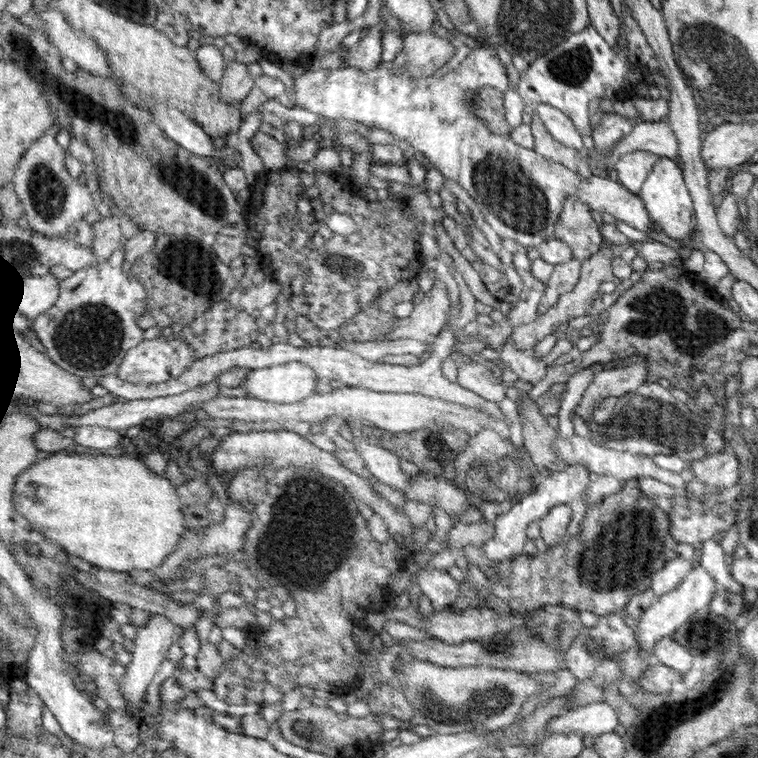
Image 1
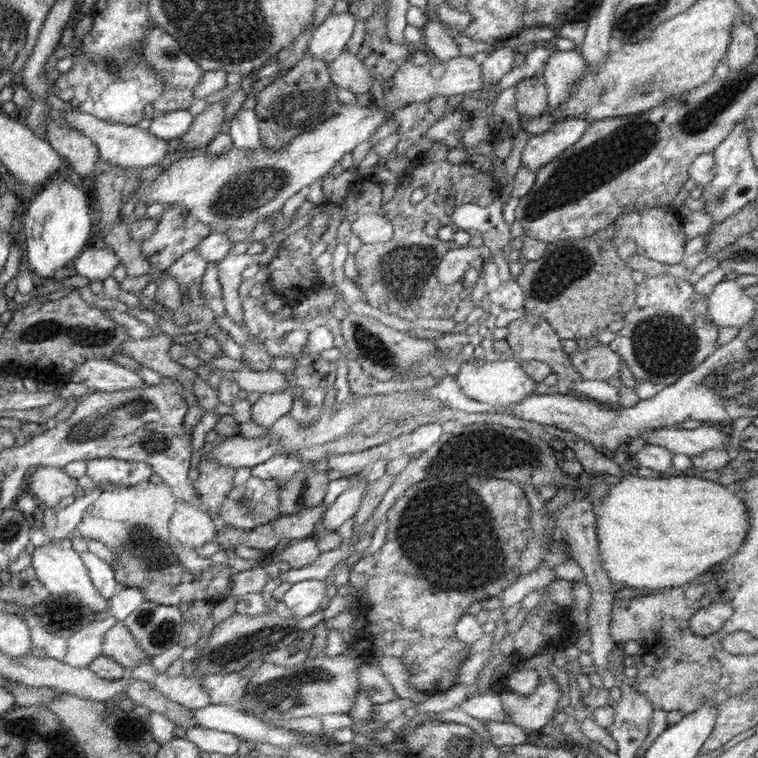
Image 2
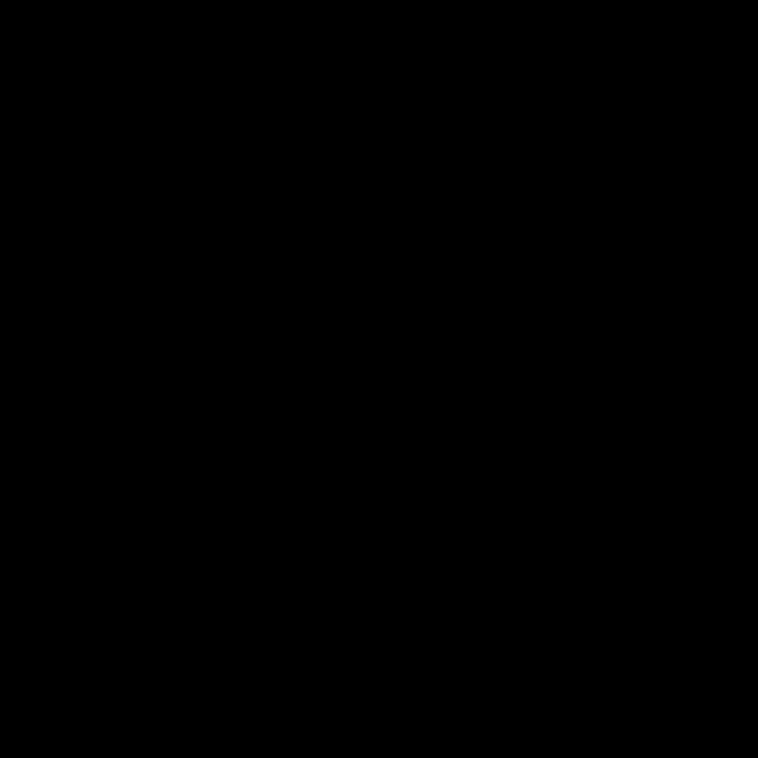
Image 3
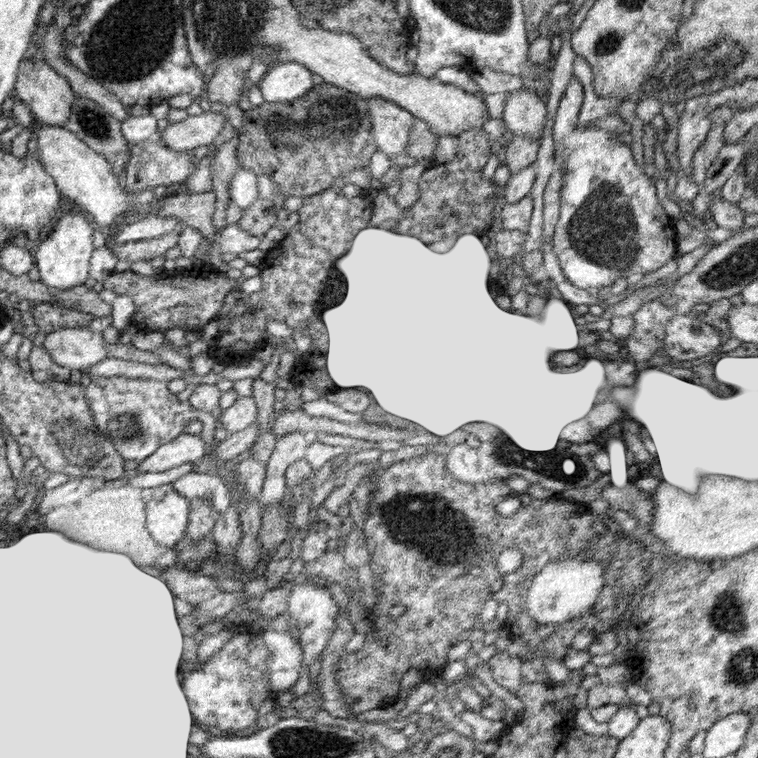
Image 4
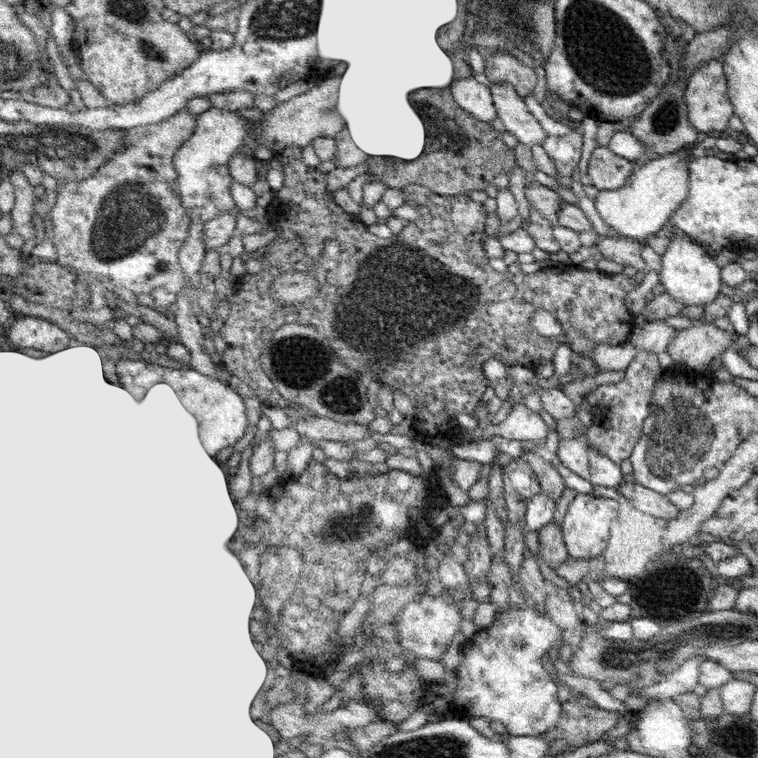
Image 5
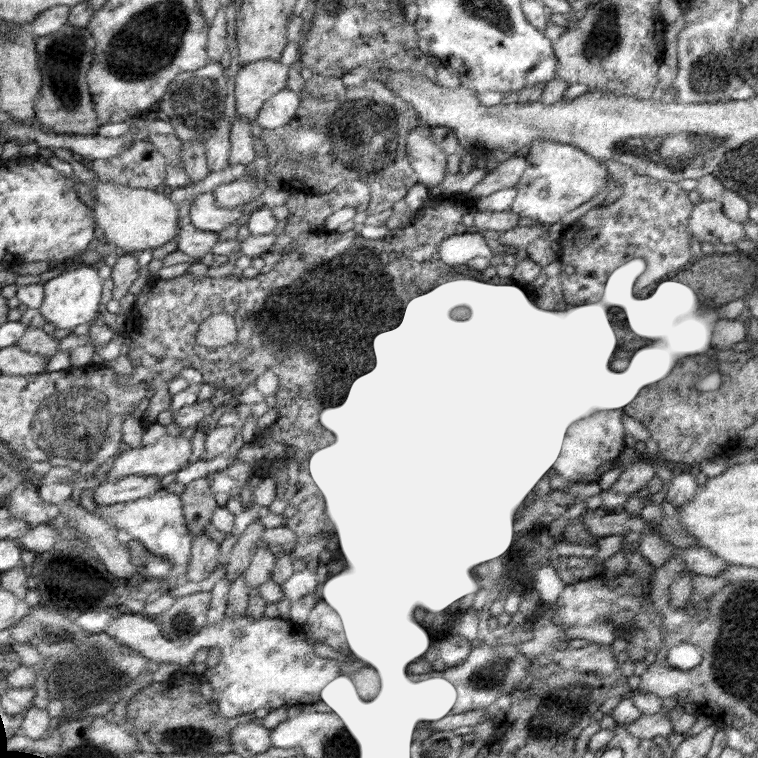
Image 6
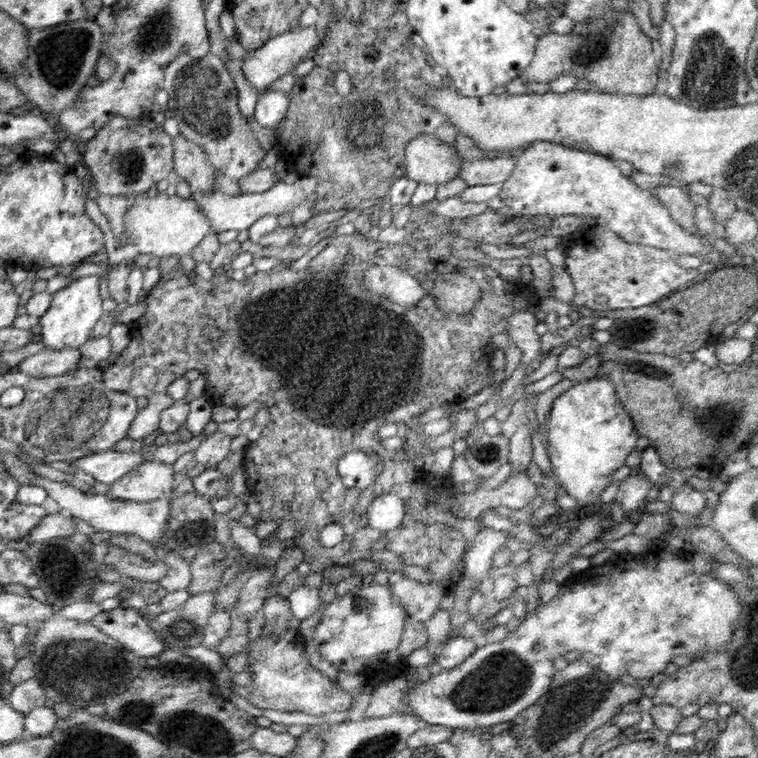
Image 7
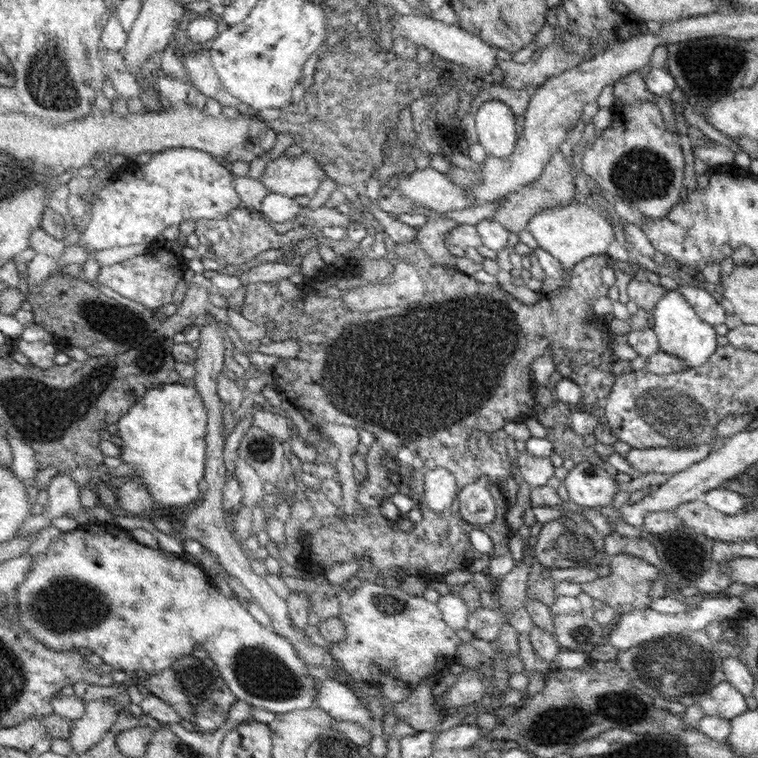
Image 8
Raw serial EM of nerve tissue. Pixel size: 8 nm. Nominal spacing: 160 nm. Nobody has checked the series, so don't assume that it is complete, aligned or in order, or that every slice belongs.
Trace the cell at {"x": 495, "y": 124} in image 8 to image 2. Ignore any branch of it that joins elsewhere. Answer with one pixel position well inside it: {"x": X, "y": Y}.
{"x": 328, "y": 41}

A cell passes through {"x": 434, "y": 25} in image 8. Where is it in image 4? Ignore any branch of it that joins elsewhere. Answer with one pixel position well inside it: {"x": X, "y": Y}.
{"x": 204, "y": 129}

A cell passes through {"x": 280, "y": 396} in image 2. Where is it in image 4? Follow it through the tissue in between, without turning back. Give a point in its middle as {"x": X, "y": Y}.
{"x": 244, "y": 414}

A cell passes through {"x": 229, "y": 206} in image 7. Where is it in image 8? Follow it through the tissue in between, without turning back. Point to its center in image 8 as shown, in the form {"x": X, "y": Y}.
{"x": 426, "y": 188}

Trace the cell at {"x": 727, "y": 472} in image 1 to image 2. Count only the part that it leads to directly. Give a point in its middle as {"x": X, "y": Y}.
{"x": 49, "y": 484}

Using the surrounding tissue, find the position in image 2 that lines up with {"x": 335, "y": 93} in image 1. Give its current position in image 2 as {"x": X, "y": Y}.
{"x": 421, "y": 82}

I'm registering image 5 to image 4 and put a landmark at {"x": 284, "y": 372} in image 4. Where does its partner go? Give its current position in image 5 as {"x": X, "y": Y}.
{"x": 479, "y": 369}

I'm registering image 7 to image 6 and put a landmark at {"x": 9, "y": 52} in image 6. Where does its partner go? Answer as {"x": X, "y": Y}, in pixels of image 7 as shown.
{"x": 16, "y": 46}

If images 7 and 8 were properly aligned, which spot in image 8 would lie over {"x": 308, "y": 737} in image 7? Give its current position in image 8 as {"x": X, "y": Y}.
{"x": 455, "y": 726}

